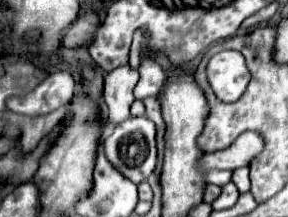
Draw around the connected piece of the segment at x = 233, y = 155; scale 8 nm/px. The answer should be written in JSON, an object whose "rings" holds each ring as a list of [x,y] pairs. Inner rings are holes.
{"rings":[[[246,131],[230,147],[226,147],[224,151],[206,153],[202,157],[202,165],[206,169],[228,169],[228,171],[234,171],[238,167],[250,165],[250,159],[256,157],[258,153],[262,153],[262,149],[264,149],[262,137],[258,133],[254,133],[254,131]]]}

